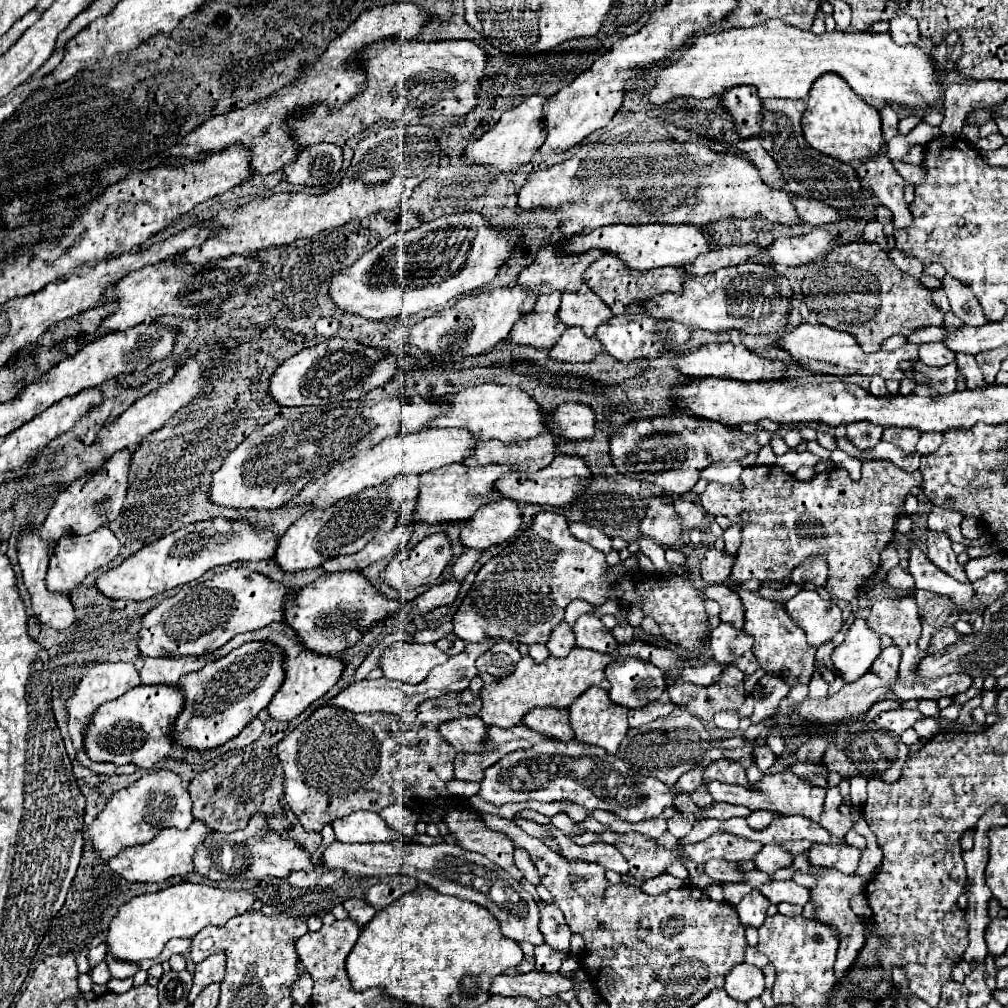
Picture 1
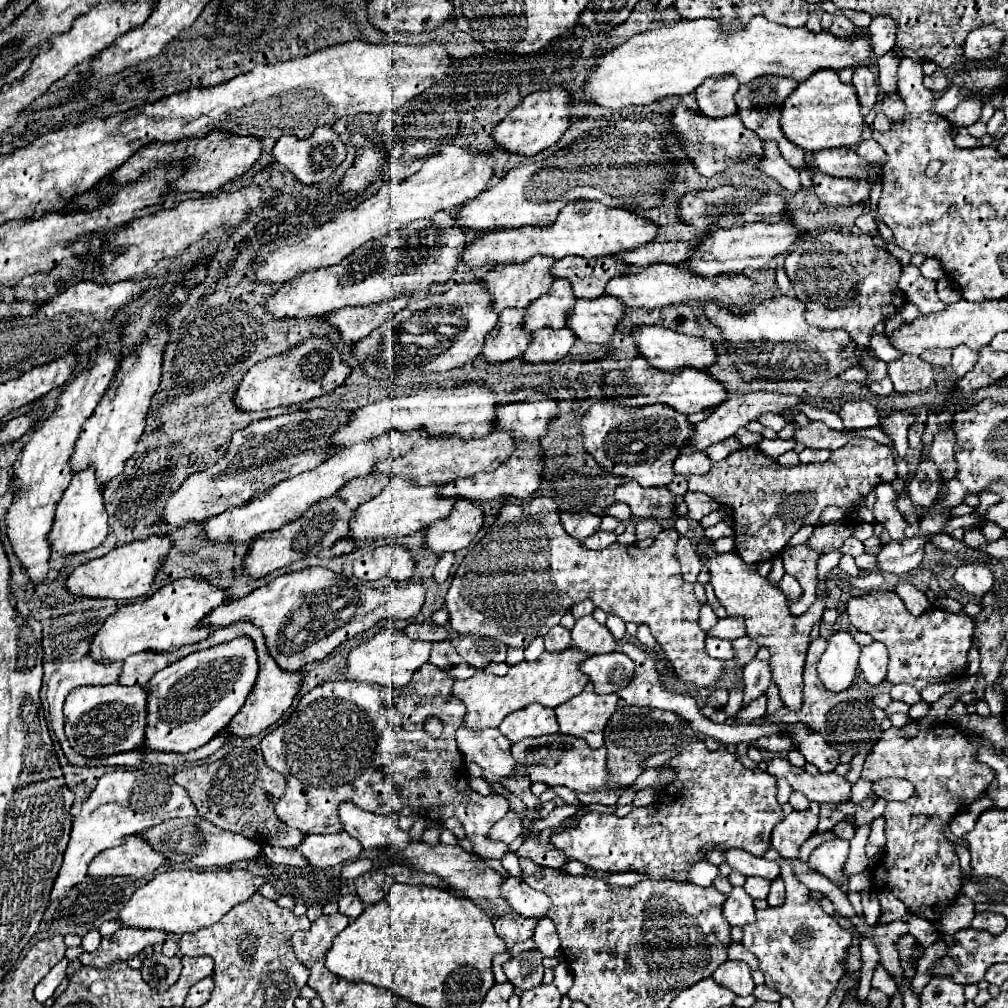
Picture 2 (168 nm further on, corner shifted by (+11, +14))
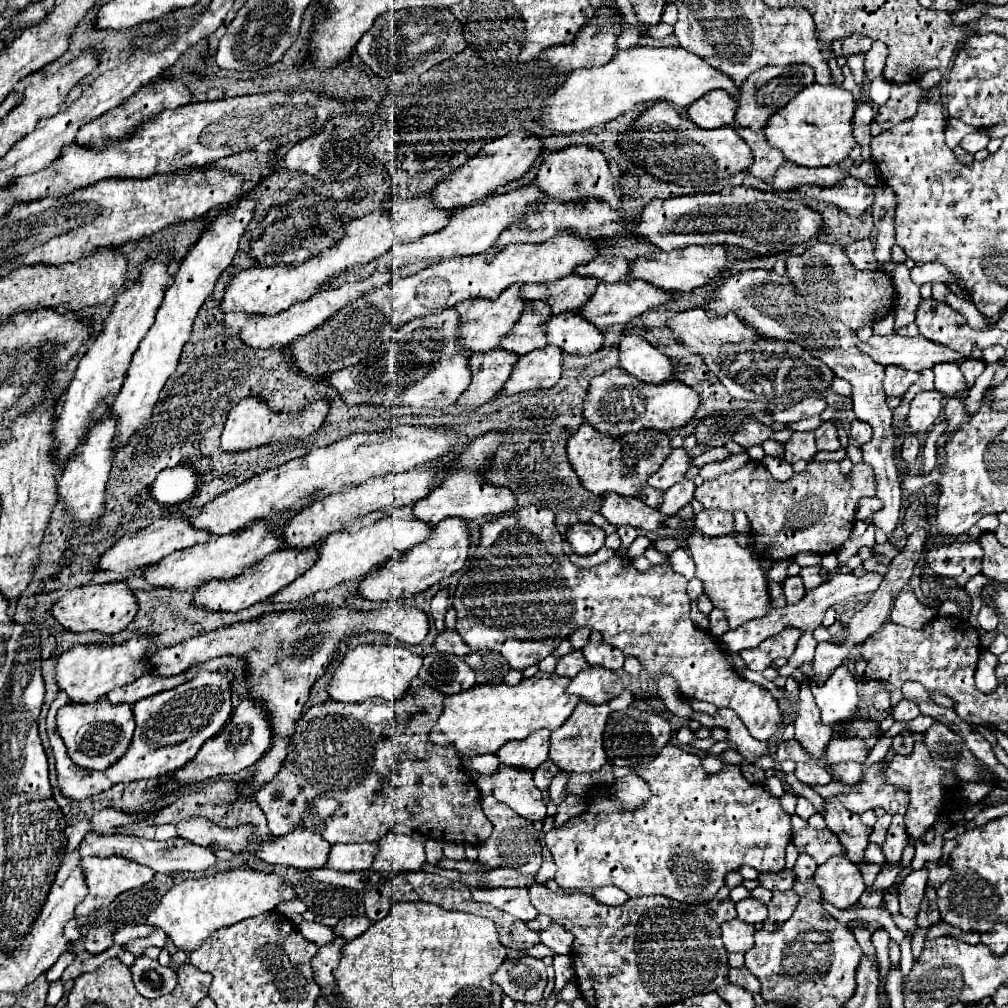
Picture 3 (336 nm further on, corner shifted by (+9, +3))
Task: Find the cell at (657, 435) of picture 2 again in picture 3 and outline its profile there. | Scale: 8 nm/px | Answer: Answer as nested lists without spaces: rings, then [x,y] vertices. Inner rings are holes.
[[[582,424],[568,438],[566,452],[572,468],[576,470],[582,484],[590,492],[594,494],[616,492],[622,496],[638,496],[640,490],[648,488],[646,480],[666,460],[666,456],[672,452],[672,446],[670,446],[670,434],[654,432],[654,428],[642,432],[628,432],[626,436],[612,438],[590,428],[590,424]]]

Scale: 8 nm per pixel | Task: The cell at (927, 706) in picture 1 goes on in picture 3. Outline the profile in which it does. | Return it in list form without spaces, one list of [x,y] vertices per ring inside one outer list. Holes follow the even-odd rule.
[[[900,700],[894,708],[892,708],[892,714],[894,714],[894,720],[914,720],[916,716],[920,716],[920,708],[916,702],[912,700]]]

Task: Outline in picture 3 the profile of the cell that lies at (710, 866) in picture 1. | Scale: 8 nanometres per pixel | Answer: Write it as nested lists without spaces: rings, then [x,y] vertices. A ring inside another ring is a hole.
[[[784,868],[782,872],[762,872],[760,878],[758,878],[758,884],[768,888],[768,890],[790,890],[792,888],[792,882],[794,882],[794,872]]]

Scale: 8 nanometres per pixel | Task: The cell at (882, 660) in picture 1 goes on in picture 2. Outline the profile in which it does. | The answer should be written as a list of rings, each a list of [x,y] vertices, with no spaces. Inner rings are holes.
[[[874,641],[862,649],[860,671],[868,685],[880,685],[886,679],[886,663],[888,663],[888,649],[884,643]]]

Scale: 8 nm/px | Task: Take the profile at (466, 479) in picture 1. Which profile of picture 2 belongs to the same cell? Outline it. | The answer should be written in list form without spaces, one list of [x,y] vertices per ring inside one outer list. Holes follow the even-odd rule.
[[[392,477],[386,489],[370,499],[368,503],[360,505],[356,509],[356,515],[348,521],[348,535],[356,543],[372,543],[376,539],[390,539],[390,537],[406,537],[422,527],[430,525],[432,521],[448,517],[452,511],[454,499],[442,499],[436,495],[440,485],[428,485],[428,487],[418,487],[412,485],[412,481],[404,481],[402,477]]]

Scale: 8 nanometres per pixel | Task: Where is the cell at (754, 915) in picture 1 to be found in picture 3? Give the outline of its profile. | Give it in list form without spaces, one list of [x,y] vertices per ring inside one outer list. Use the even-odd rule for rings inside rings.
[[[728,920],[722,924],[722,940],[728,952],[746,952],[754,944],[756,928],[744,920]]]

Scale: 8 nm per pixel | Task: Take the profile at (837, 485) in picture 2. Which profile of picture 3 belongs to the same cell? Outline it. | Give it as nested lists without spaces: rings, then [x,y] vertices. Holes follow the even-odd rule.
[[[750,460],[742,468],[730,474],[722,474],[714,480],[706,480],[702,486],[696,488],[694,498],[704,506],[704,508],[718,508],[718,510],[742,510],[748,520],[750,520],[750,538],[754,540],[754,554],[760,560],[770,560],[770,562],[780,562],[796,556],[798,552],[814,552],[820,554],[820,524],[840,524],[840,522],[822,522],[822,518],[832,518],[832,516],[844,516],[850,520],[854,518],[856,504],[862,496],[874,496],[874,472],[870,464],[864,460],[852,466],[850,474],[844,474],[838,466],[838,462],[810,462],[808,468],[800,474],[794,474],[790,480],[780,482],[774,480],[774,476],[766,470],[762,462]]]

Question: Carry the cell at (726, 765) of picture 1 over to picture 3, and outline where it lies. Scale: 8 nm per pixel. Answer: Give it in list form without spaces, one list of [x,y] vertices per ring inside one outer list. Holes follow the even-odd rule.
[[[666,746],[660,750],[660,754],[636,768],[636,774],[640,778],[644,778],[652,790],[652,796],[648,802],[644,802],[642,808],[634,810],[634,812],[620,812],[616,808],[616,804],[610,800],[610,798],[594,798],[590,802],[590,806],[586,808],[586,814],[580,816],[580,818],[572,818],[568,820],[564,826],[560,828],[554,828],[546,834],[546,848],[552,852],[554,856],[554,864],[558,868],[556,872],[556,882],[562,890],[588,890],[588,888],[598,888],[598,886],[608,886],[608,884],[614,884],[618,888],[622,888],[630,898],[638,898],[638,896],[654,896],[654,894],[660,894],[660,896],[666,896],[666,898],[672,898],[672,900],[680,900],[680,902],[688,902],[688,904],[698,904],[698,902],[708,902],[716,896],[716,892],[724,886],[724,878],[728,872],[740,868],[740,866],[752,866],[756,868],[758,872],[780,872],[784,868],[784,858],[786,858],[786,846],[788,842],[792,840],[792,828],[790,828],[790,814],[782,810],[780,806],[780,800],[776,796],[772,796],[768,790],[764,790],[764,786],[760,784],[752,784],[748,782],[742,772],[740,772],[740,766],[738,764],[724,764],[720,772],[716,774],[708,774],[704,772],[702,768],[702,756],[696,754],[696,752],[688,752],[684,748],[678,748],[678,746]]]

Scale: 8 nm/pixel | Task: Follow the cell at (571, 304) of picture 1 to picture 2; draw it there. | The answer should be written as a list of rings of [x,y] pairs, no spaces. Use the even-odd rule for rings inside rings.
[[[554,279],[550,291],[540,295],[526,309],[526,315],[522,317],[522,329],[532,333],[542,327],[564,327],[564,313],[568,313],[568,305],[572,305],[572,301],[576,301],[576,297],[572,297],[572,287],[568,287],[568,281]]]

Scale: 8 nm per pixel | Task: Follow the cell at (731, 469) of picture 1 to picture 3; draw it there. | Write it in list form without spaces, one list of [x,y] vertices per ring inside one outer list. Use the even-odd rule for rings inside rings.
[[[684,478],[682,482],[670,486],[668,492],[664,494],[664,504],[660,506],[660,510],[664,514],[676,514],[682,506],[686,506],[692,500],[694,490],[696,490],[696,486],[690,478]]]

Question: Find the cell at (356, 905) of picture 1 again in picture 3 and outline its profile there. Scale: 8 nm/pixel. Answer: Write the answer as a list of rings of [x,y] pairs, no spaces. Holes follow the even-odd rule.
[[[346,916],[334,926],[334,932],[338,932],[346,940],[354,940],[362,932],[366,932],[368,926],[370,926],[370,920],[366,916]]]

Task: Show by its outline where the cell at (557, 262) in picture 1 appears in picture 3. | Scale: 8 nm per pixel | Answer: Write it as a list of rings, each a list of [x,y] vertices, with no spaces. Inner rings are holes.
[[[514,284],[514,288],[506,288],[506,292],[502,292],[502,296],[494,300],[466,300],[456,306],[460,320],[462,320],[460,342],[470,350],[470,354],[488,352],[496,348],[502,336],[506,336],[506,332],[510,332],[510,328],[518,324],[518,316],[522,316],[522,310],[530,304],[530,300],[520,296],[520,288],[522,284]]]

